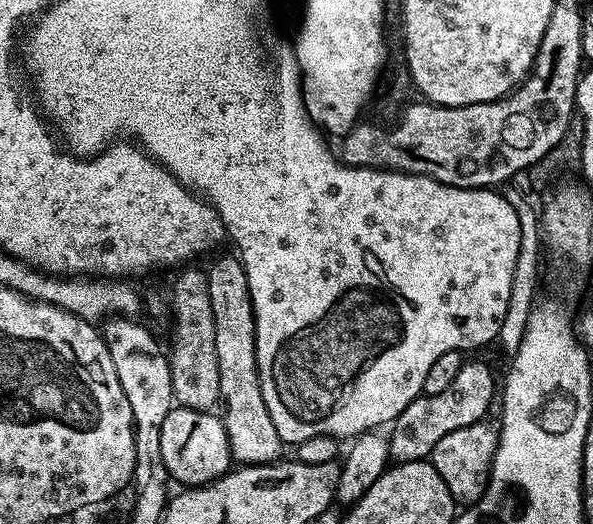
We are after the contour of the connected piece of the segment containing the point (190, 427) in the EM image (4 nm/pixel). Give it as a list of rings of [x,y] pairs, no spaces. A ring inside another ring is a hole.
[[[176,406],[165,417],[164,424],[160,426],[161,439],[161,463],[167,468],[168,476],[179,483],[187,483],[188,488],[202,487],[208,483],[215,482],[221,475],[227,474],[232,466],[230,447],[227,444],[226,431],[223,428],[222,418],[215,413],[203,411],[191,411],[187,407]]]

